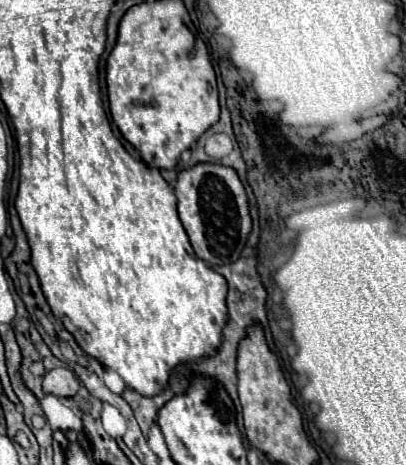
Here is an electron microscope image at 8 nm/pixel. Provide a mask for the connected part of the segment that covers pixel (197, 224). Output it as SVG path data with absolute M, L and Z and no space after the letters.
M199 163L179 173L175 195L179 201L179 219L189 235L197 257L211 265L235 263L251 231L247 195L235 169L217 163Z

